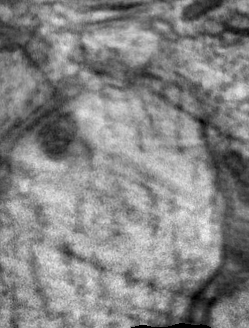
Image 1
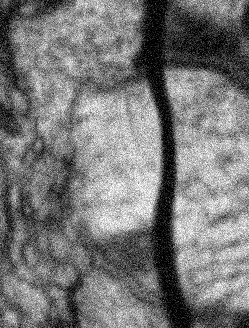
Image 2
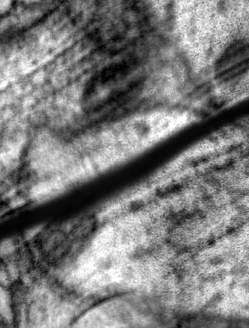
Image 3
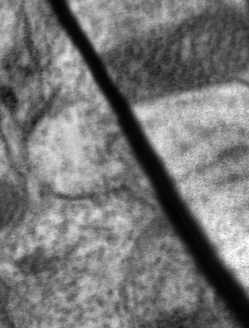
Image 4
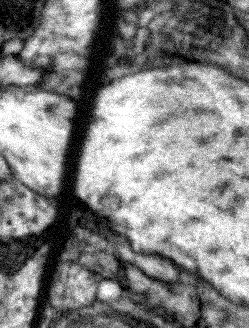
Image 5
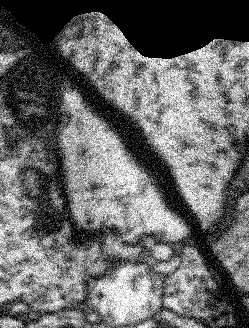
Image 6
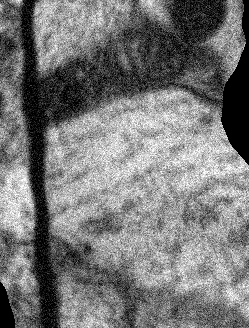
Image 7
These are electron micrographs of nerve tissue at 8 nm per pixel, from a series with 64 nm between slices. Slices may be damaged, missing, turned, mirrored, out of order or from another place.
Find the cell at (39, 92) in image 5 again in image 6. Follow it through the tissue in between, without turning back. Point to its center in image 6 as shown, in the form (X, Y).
(125, 293)

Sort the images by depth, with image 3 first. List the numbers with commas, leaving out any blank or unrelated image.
3, 2, 1, 6, 7, 4, 5

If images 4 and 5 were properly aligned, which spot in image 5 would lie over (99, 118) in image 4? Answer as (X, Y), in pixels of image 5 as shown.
(64, 116)

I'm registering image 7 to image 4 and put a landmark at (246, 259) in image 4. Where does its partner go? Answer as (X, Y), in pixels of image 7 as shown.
(218, 248)

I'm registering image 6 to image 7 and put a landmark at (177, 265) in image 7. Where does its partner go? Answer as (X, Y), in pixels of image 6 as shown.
(200, 140)

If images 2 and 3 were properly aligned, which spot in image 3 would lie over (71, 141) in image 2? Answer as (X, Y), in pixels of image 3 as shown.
(30, 196)

